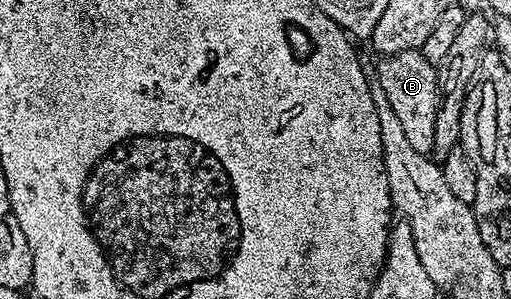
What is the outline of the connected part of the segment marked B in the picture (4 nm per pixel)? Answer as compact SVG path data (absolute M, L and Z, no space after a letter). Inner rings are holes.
M421 50L387 54L381 61L376 77L380 80L380 88L384 88L384 96L388 96L388 104L392 104L392 112L396 112L412 148L421 154L433 155L439 96L437 65L424 60Z

